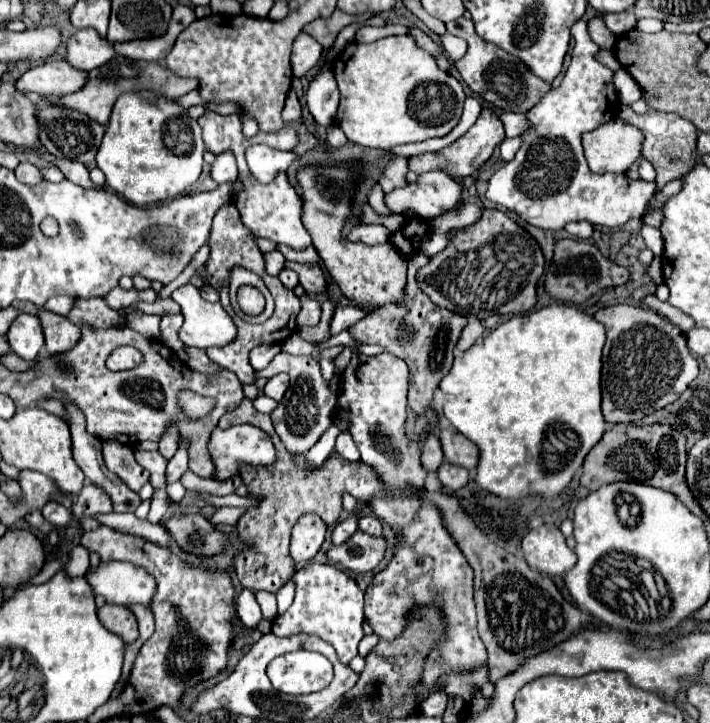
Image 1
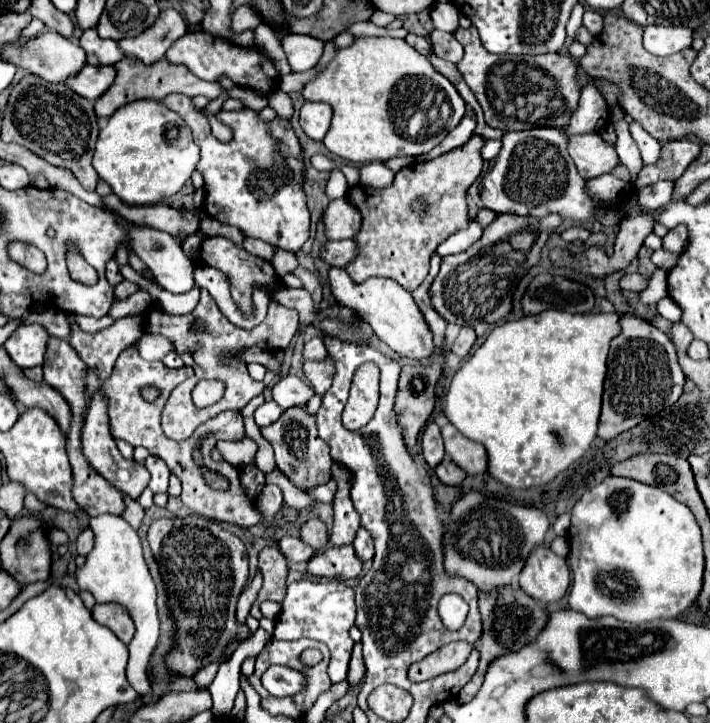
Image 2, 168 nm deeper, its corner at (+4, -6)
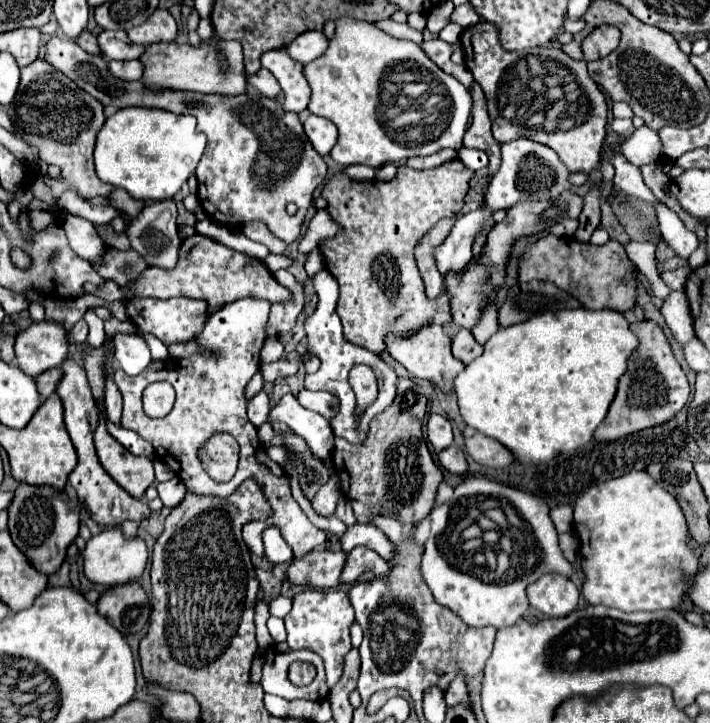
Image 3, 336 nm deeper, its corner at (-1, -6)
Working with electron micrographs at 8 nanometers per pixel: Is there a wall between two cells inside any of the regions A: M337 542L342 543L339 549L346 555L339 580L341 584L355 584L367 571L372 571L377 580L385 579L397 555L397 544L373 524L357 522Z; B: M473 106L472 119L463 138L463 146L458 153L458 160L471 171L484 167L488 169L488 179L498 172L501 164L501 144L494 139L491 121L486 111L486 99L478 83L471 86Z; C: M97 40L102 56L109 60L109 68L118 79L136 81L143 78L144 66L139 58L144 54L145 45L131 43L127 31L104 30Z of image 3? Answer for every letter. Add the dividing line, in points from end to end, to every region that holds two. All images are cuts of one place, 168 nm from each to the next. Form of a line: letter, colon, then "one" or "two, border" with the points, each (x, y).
A: two, border (345, 553), (351, 548), (365, 545), (389, 565)
B: two, border (463, 146), (481, 150), (487, 157), (487, 166)
C: two, border (138, 59), (123, 60), (109, 60)

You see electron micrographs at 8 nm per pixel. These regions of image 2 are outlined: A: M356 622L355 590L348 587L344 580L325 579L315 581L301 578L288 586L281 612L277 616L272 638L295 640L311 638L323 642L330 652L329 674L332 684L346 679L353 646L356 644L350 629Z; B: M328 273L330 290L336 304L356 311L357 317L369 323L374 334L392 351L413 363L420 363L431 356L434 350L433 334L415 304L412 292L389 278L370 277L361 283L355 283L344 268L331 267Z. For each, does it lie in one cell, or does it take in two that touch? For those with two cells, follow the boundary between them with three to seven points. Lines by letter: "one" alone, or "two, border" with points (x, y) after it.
A: one
B: one

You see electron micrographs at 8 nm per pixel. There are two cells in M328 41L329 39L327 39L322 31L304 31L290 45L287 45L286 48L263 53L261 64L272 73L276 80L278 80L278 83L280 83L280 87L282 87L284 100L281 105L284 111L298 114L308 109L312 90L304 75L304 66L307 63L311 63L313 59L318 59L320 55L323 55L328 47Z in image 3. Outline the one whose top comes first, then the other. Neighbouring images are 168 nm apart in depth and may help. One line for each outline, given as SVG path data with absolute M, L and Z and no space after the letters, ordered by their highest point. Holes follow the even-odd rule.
M304 31L290 45L287 45L286 51L298 63L307 65L313 59L318 59L320 55L323 55L328 47L328 41L329 39L322 31Z
M286 48L263 53L261 64L282 87L284 111L298 114L308 109L312 90L304 75L305 65L292 59Z

